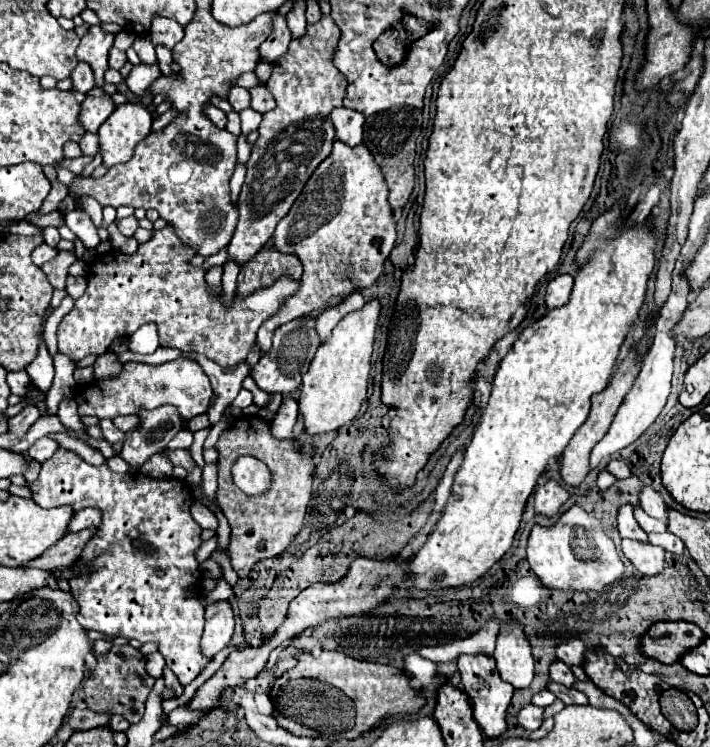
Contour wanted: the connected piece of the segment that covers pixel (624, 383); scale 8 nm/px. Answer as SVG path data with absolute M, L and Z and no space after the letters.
M631 348L629 356L623 360L623 364L619 366L617 374L611 378L609 386L607 386L603 392L599 392L599 394L595 394L595 396L591 398L591 402L593 402L593 404L591 404L591 412L589 412L585 424L583 424L583 426L575 432L575 436L571 438L571 442L569 442L569 446L565 448L563 458L561 458L561 470L559 470L559 472L561 472L563 484L577 488L577 486L585 480L585 476L587 476L587 472L589 472L589 454L591 454L593 446L607 434L607 430L609 430L609 426L611 426L611 422L613 422L613 416L615 416L617 408L621 406L625 394L627 394L627 392L631 390L631 386L633 386L633 378L637 376L639 366L641 366L641 364L637 362L637 354L633 354L633 348Z

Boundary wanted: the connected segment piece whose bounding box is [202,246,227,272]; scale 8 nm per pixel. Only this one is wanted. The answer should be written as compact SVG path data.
M227 246L217 254L210 256L203 263L202 267L207 272L213 266L223 266L227 260Z

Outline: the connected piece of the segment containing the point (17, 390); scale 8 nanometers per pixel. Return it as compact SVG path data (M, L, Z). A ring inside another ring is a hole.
M25 370L9 372L7 374L7 384L9 384L11 392L21 396L21 398L23 398L23 394L27 394L27 386L33 386L33 382L31 382L31 378L29 378L29 374Z

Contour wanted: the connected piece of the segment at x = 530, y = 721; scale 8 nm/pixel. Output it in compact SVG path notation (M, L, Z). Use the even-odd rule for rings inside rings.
M529 704L517 714L517 720L525 730L537 730L543 724L543 712L545 712L543 708Z

